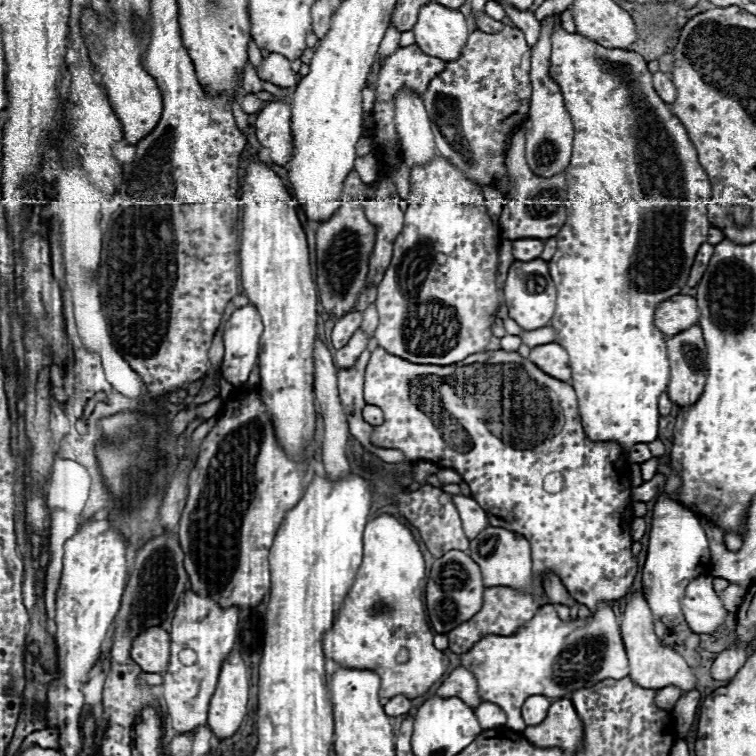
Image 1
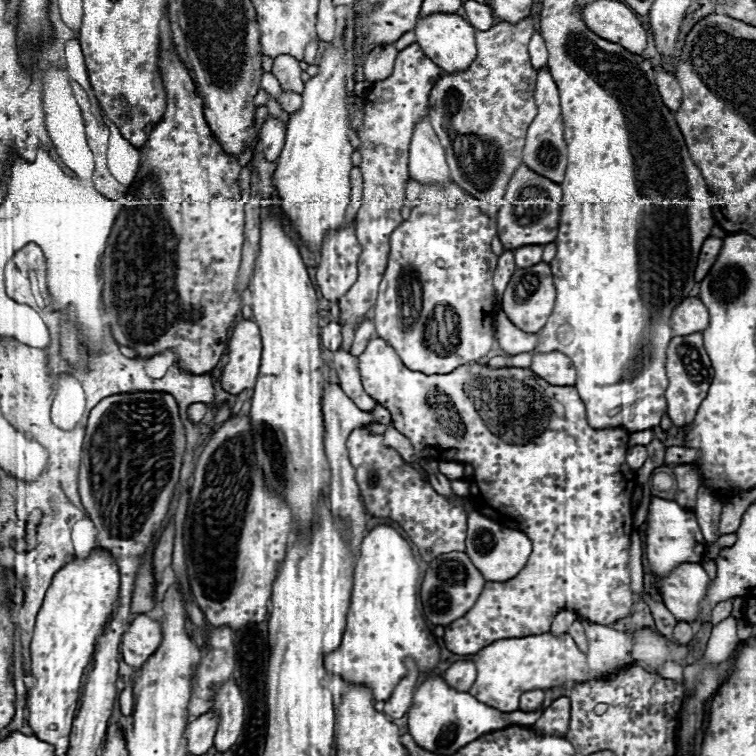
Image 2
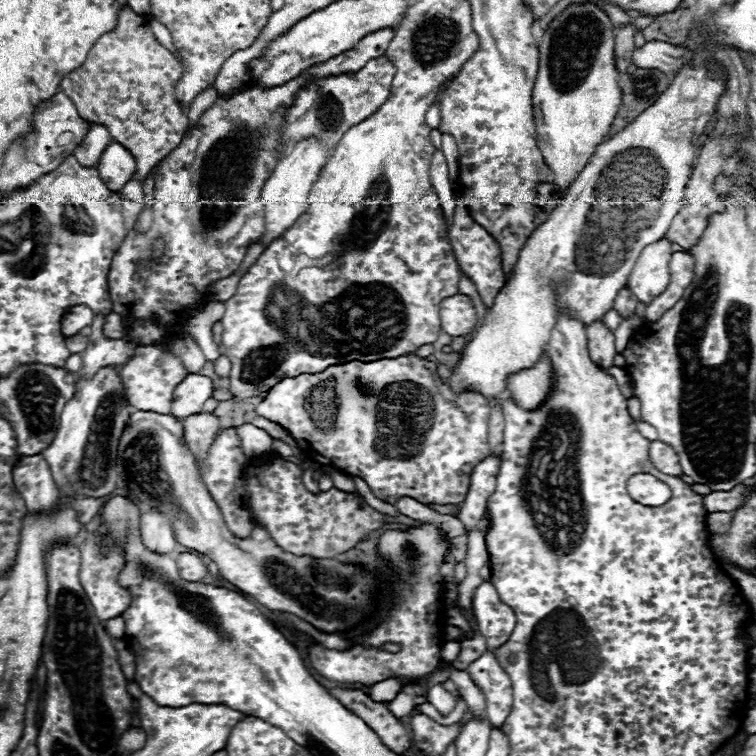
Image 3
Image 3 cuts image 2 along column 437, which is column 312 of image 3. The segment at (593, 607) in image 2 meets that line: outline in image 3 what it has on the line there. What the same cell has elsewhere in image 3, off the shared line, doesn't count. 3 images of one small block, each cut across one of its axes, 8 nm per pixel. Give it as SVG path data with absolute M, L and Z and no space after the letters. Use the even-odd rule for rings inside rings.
M414 354L328 366L318 374L284 378L264 394L256 414L286 428L294 440L306 440L322 456L320 464L332 464L344 474L366 480L374 496L384 502L394 504L398 498L410 496L422 504L460 504L470 488L472 470L488 456L490 406L482 396L454 396L436 380L432 368L432 362ZM396 382L402 384L402 396L394 396L390 384Z

